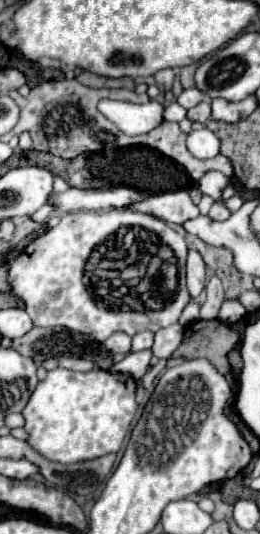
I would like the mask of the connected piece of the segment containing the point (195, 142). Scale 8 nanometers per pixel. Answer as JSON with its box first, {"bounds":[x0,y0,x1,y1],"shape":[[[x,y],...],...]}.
{"bounds":[187,128,219,158],"shape":[[[201,128],[187,136],[187,148],[195,158],[213,158],[219,154],[219,138],[209,128]]]}

